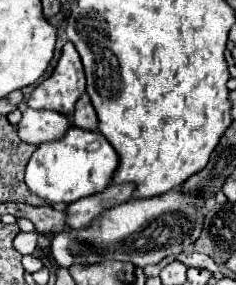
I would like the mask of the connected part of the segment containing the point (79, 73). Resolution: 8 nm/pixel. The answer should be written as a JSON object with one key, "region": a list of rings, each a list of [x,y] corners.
{"region":[[[71,41],[65,43],[63,55],[49,79],[39,83],[29,99],[33,109],[53,109],[71,115],[75,103],[85,93],[85,73],[77,49]]]}

